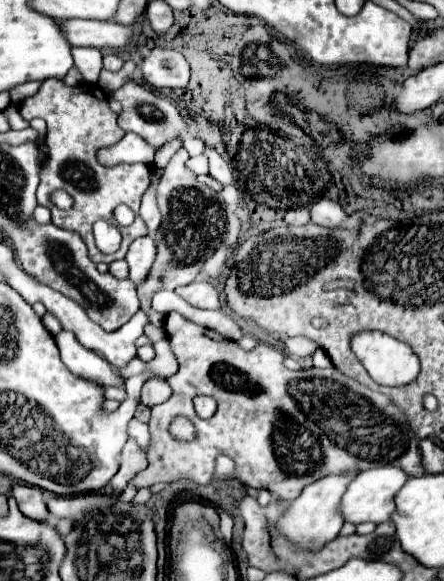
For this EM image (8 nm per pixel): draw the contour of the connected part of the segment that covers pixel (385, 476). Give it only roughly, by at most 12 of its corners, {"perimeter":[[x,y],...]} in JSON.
{"perimeter":[[361,471],[341,501],[345,521],[385,523],[409,475]]}

